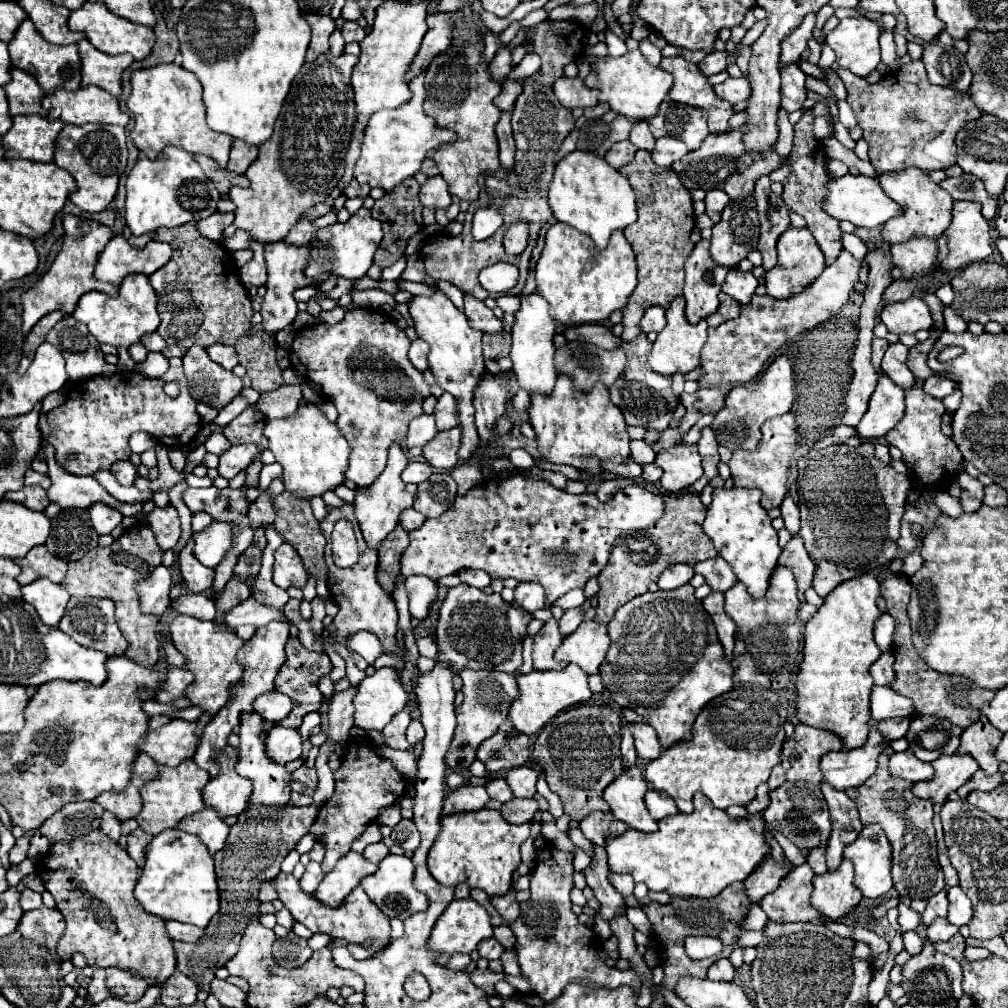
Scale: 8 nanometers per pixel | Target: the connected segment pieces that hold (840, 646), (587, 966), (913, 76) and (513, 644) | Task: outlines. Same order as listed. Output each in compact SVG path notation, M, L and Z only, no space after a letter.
M865 573L861 577L849 579L847 583L835 587L835 591L831 591L831 595L825 597L825 603L819 607L819 611L805 623L803 661L799 665L799 673L795 681L795 689L797 689L795 715L805 725L835 733L843 741L843 749L861 747L869 735L869 721L871 721L869 695L873 689L869 667L881 655L873 639L873 625L881 615L881 611L875 605L877 597L879 597L879 581L875 579L873 573Z
M551 843L537 849L535 869L531 873L531 899L521 903L521 915L511 925L517 935L515 953L523 975L535 987L543 1001L555 1001L569 983L581 983L591 987L615 989L629 985L635 993L641 991L639 977L635 971L619 971L607 967L599 959L599 937L593 929L581 925L577 915L571 911L571 887L573 887L573 851L561 851Z
M921 61L901 65L897 71L889 73L891 77L885 77L875 85L847 69L837 69L837 75L847 87L847 103L857 117L857 125L863 127L863 139L869 143L869 159L879 173L903 171L909 167L933 171L955 165L957 131L967 121L981 117L979 107L969 95L931 85Z
M461 583L449 589L447 599L441 605L439 623L435 631L435 639L439 645L435 661L443 663L447 669L455 673L463 669L515 673L517 667L523 663L523 639L527 635L527 625L531 619L531 613L505 603L501 595L485 595L481 589Z

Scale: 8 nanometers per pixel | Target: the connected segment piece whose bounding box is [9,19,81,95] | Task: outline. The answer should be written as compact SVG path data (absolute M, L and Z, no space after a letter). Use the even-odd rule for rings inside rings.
M27 19L21 23L21 27L17 29L13 41L9 43L9 53L11 53L11 63L13 67L19 67L27 73L31 73L39 85L43 87L43 91L47 95L55 93L57 87L63 87L65 91L75 91L81 87L81 59L79 59L79 47L77 45L53 45L47 43L35 29L33 21Z

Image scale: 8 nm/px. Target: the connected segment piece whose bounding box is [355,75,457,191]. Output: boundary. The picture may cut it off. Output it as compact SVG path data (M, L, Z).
M423 75L419 79L413 79L409 83L409 91L413 93L411 101L397 107L397 109L381 109L371 115L365 137L361 145L361 155L355 163L355 179L359 183L369 183L371 187L381 187L385 191L391 191L395 185L399 185L403 179L413 177L421 161L427 157L429 151L437 149L441 143L453 143L455 131L437 127L435 119L425 115L423 101L425 101L425 89L423 89Z

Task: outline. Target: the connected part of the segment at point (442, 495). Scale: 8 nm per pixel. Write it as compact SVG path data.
M447 471L433 473L427 481L419 483L413 509L423 513L425 517L439 517L453 507L457 497L455 493L457 485Z

